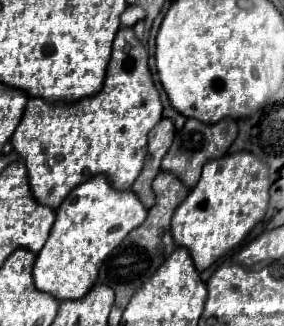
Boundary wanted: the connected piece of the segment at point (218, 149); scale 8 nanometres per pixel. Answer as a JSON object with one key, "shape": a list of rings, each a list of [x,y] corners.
{"shape":[[[188,119],[184,129],[176,133],[170,151],[166,153],[166,157],[162,161],[162,171],[172,173],[188,189],[192,189],[194,183],[198,183],[198,179],[200,179],[204,163],[210,159],[218,159],[218,157],[226,155],[226,151],[234,143],[236,135],[238,135],[238,127],[236,127],[234,119],[222,119],[220,123],[214,123],[214,125],[206,125],[206,123],[200,123],[196,119]]]}

